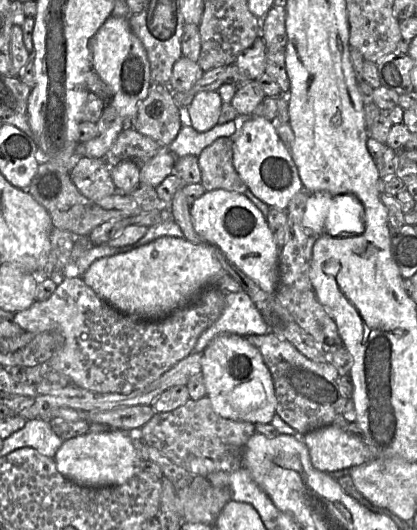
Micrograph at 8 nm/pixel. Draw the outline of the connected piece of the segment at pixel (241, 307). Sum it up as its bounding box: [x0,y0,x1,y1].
[213,291,270,338]

